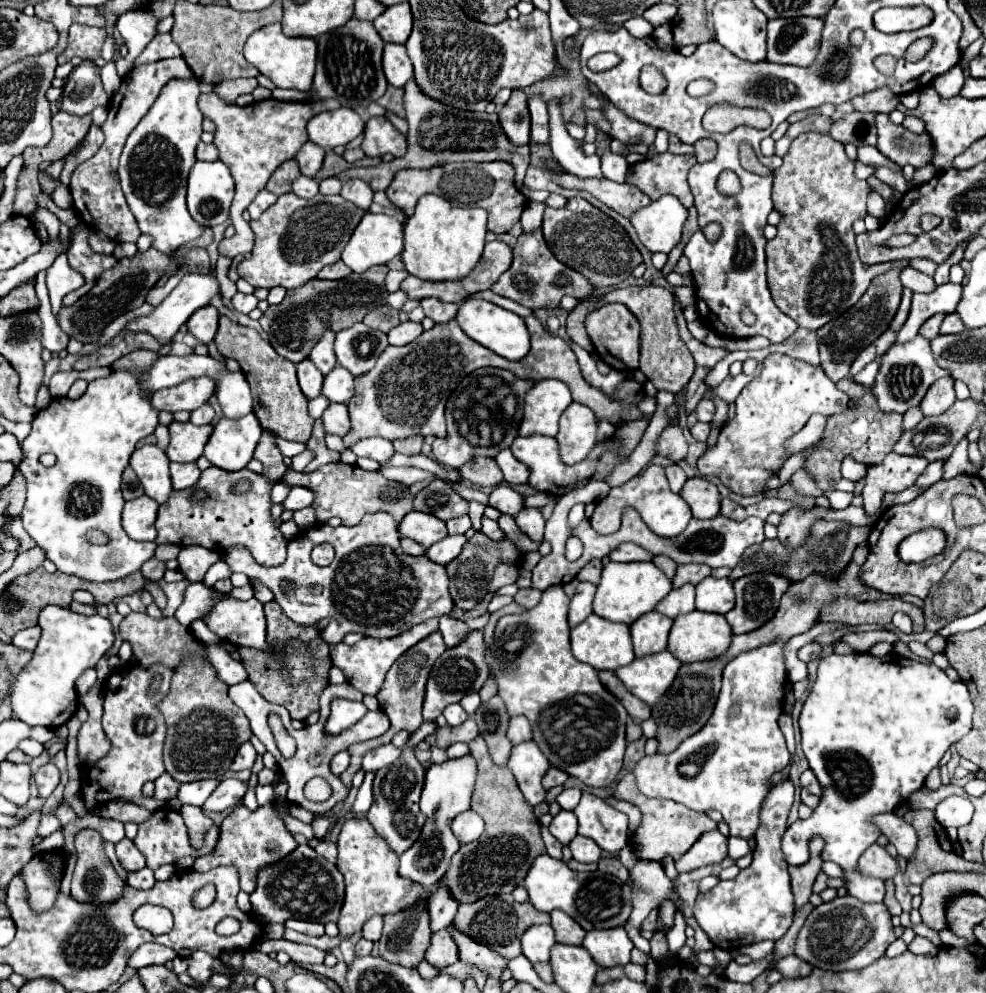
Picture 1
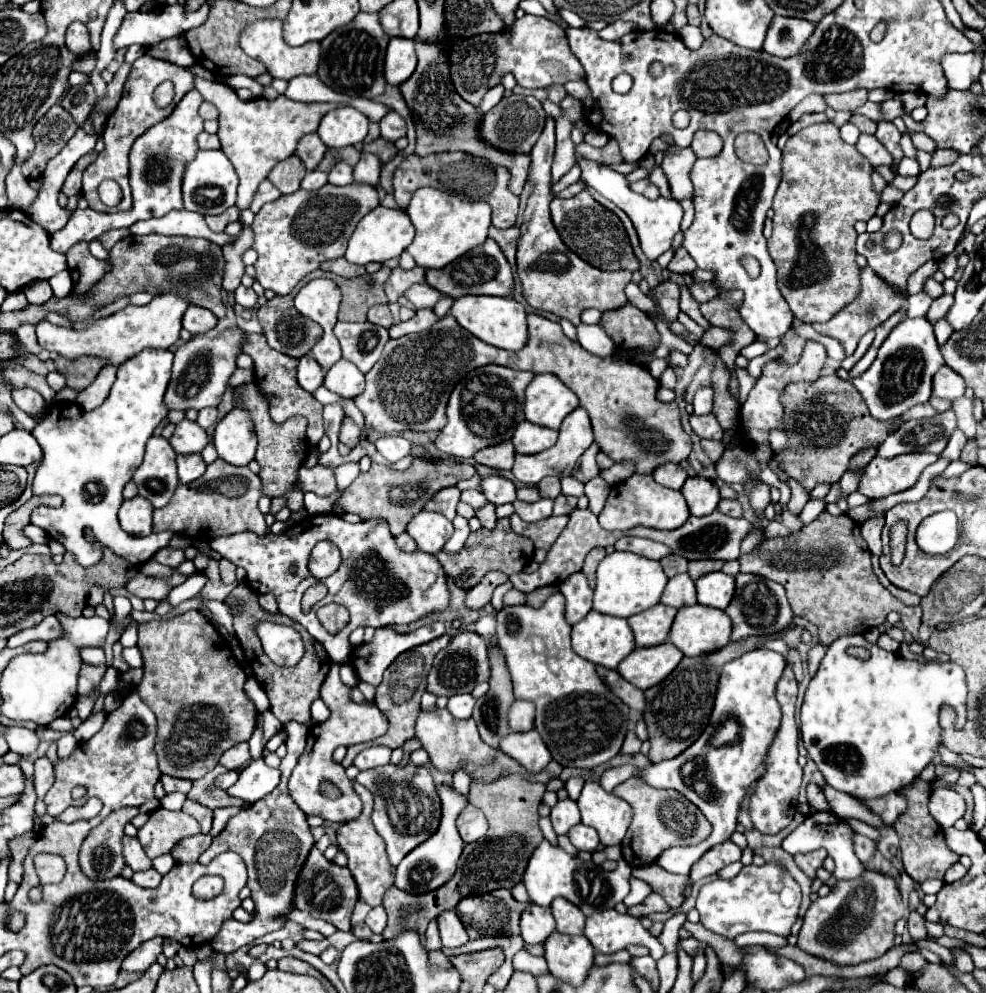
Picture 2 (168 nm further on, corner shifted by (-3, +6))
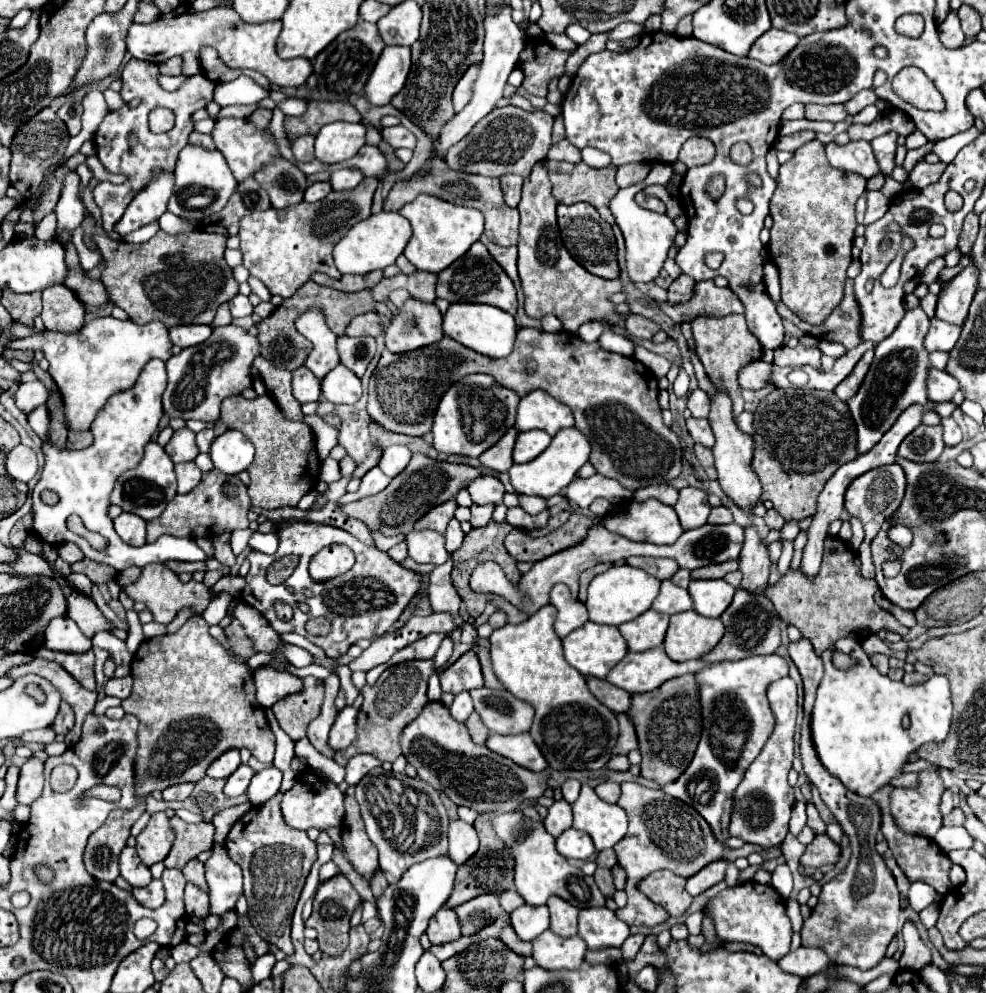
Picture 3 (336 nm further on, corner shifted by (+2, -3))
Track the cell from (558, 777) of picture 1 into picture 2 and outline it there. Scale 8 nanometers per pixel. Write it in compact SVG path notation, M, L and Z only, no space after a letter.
M433 707L431 711L421 711L417 717L417 731L415 731L417 739L423 743L423 749L429 753L431 763L439 769L439 771L455 771L459 765L465 765L465 769L469 771L471 779L483 779L483 781L491 781L497 779L503 771L519 771L523 773L529 781L539 781L539 783L547 783L555 777L561 775L563 767L555 761L551 761L541 773L537 775L527 775L525 769L515 763L511 757L507 757L503 751L497 751L493 747L489 747L487 743L483 743L475 721L473 719L465 719L459 721L455 717L449 715L447 709L437 709Z

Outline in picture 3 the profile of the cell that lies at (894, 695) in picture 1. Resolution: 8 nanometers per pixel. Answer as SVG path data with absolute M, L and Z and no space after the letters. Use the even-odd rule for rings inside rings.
M840 638L834 644L838 650L846 652L856 666L848 670L838 670L832 664L832 652L822 652L824 660L824 678L818 686L816 704L812 710L812 738L824 768L836 776L848 790L856 794L872 796L878 788L886 786L890 778L902 774L902 766L908 762L908 756L926 742L942 742L948 736L952 722L952 700L950 700L950 684L944 676L932 676L928 682L918 686L906 686L904 682L894 682L888 676L882 676L870 662L868 654L862 650L860 642L854 638ZM910 714L910 728L902 728L902 716Z

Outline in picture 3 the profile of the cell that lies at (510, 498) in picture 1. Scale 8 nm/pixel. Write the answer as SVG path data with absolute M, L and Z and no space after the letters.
M480 474L474 478L474 482L468 486L468 492L474 500L474 504L502 504L504 496L504 486L496 476L490 474Z

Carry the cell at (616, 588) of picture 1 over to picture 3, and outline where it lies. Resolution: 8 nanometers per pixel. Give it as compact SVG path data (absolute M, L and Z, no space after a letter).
M612 566L610 570L598 574L590 586L588 586L588 598L586 608L590 614L590 620L596 624L612 624L620 626L624 622L634 620L636 616L650 610L652 602L656 600L660 590L660 580L650 576L648 572L632 566Z

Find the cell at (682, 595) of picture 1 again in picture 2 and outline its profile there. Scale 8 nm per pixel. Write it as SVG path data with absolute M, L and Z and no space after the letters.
M687 573L675 575L669 579L663 595L661 595L661 603L669 605L669 607L683 607L683 605L695 605L697 603L697 595L695 595L695 583Z

